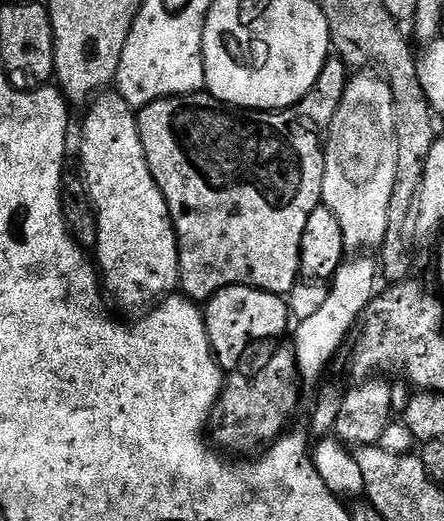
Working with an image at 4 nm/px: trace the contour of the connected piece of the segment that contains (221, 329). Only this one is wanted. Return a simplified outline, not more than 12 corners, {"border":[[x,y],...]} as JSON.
{"border":[[224,287],[204,305],[210,348],[234,361],[289,330],[285,296]]}

